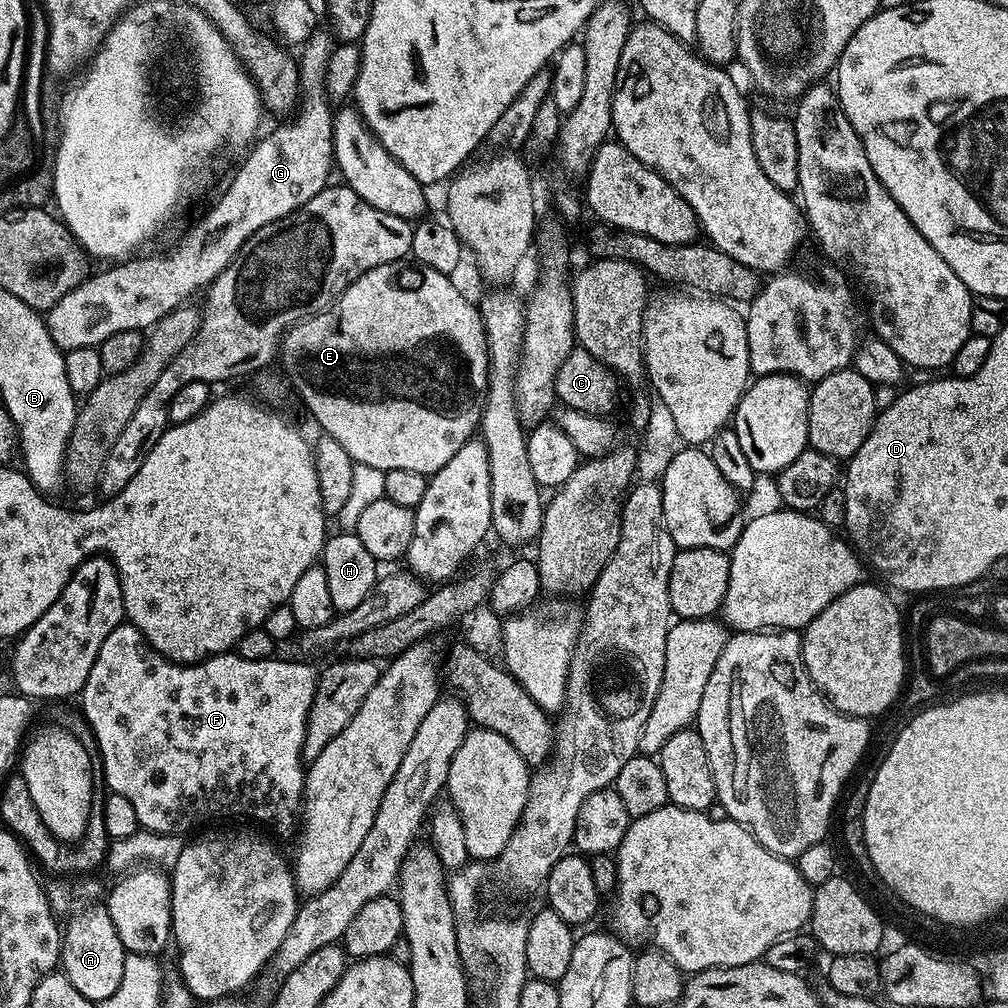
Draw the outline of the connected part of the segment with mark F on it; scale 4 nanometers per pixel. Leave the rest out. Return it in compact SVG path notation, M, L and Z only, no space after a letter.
M127 622L119 624L117 628L110 630L110 634L106 634L106 642L102 642L102 650L98 650L94 666L90 666L90 678L86 678L84 683L82 716L98 742L107 791L117 792L122 794L122 798L127 798L130 806L134 806L134 814L138 814L141 829L162 835L187 834L191 828L199 826L200 820L212 820L215 816L245 816L256 824L265 824L270 831L277 832L280 836L288 836L295 828L297 831L302 820L306 775L304 739L308 729L308 713L312 711L312 699L316 693L316 680L304 680L303 674L296 668L282 669L277 680L216 680L216 663L212 658L186 665L165 660L164 655L155 652L144 635Z

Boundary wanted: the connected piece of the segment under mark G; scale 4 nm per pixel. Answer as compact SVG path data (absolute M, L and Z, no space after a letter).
M317 30L316 32L310 34L310 38L304 41L303 44L299 45L298 48L298 63L300 69L298 70L298 78L300 79L300 98L298 101L298 107L295 109L294 115L291 118L293 120L288 120L285 124L280 124L277 126L273 132L265 131L263 135L259 137L247 149L244 161L240 164L240 169L232 176L232 181L228 184L228 189L221 194L216 200L216 205L177 242L176 248L172 248L169 252L164 252L161 256L140 256L137 255L135 258L125 259L123 262L113 263L105 272L100 272L95 276L95 274L89 275L81 284L77 286L74 290L70 290L70 294L66 294L62 297L57 304L52 308L47 309L46 312L46 323L48 329L50 330L50 338L54 338L54 342L60 347L64 352L69 352L75 348L94 348L100 344L106 342L112 334L116 334L119 331L134 331L134 330L147 330L152 327L152 325L157 324L160 319L162 319L166 314L170 314L175 310L175 308L187 305L188 300L191 298L195 292L203 293L205 289L212 285L212 283L218 278L218 274L222 274L222 270L226 270L226 266L233 258L238 254L238 250L242 250L244 243L250 238L250 234L254 234L262 226L267 224L272 224L276 220L281 220L286 218L294 210L298 210L306 202L310 202L310 198L314 198L314 194L318 194L324 188L329 187L330 179L328 180L328 175L334 172L334 149L332 147L332 118L334 115L333 105L330 103L329 95L327 92L327 67L330 63L330 58L332 50L334 47L334 36L331 31L323 32L323 30Z

